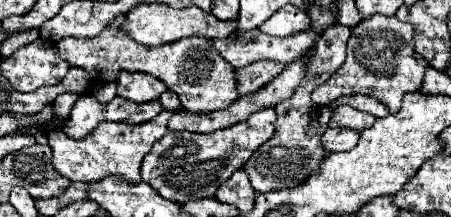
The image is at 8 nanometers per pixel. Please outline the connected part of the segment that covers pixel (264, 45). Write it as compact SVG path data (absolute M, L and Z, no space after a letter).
M249 30L249 32L233 32L223 40L211 40L211 44L233 68L243 68L259 60L291 64L313 44L313 40L315 40L313 30L305 30L283 40L271 38L259 30Z

